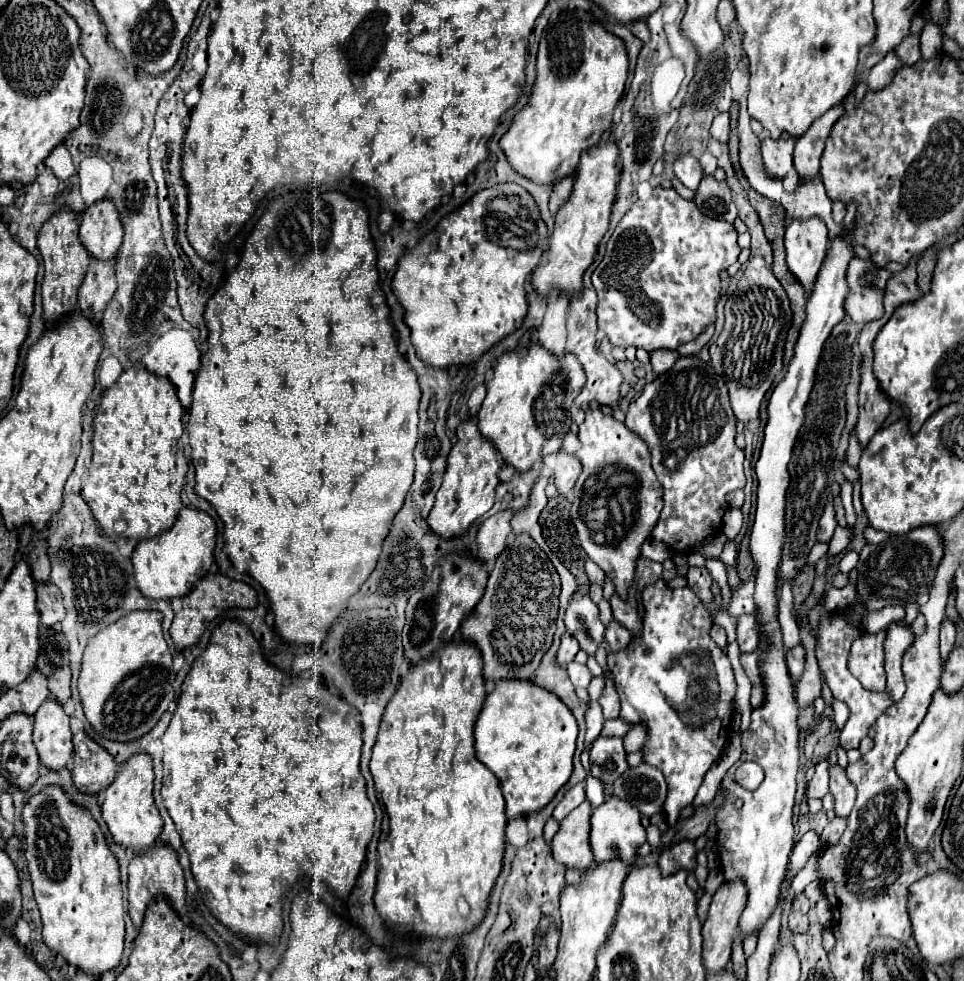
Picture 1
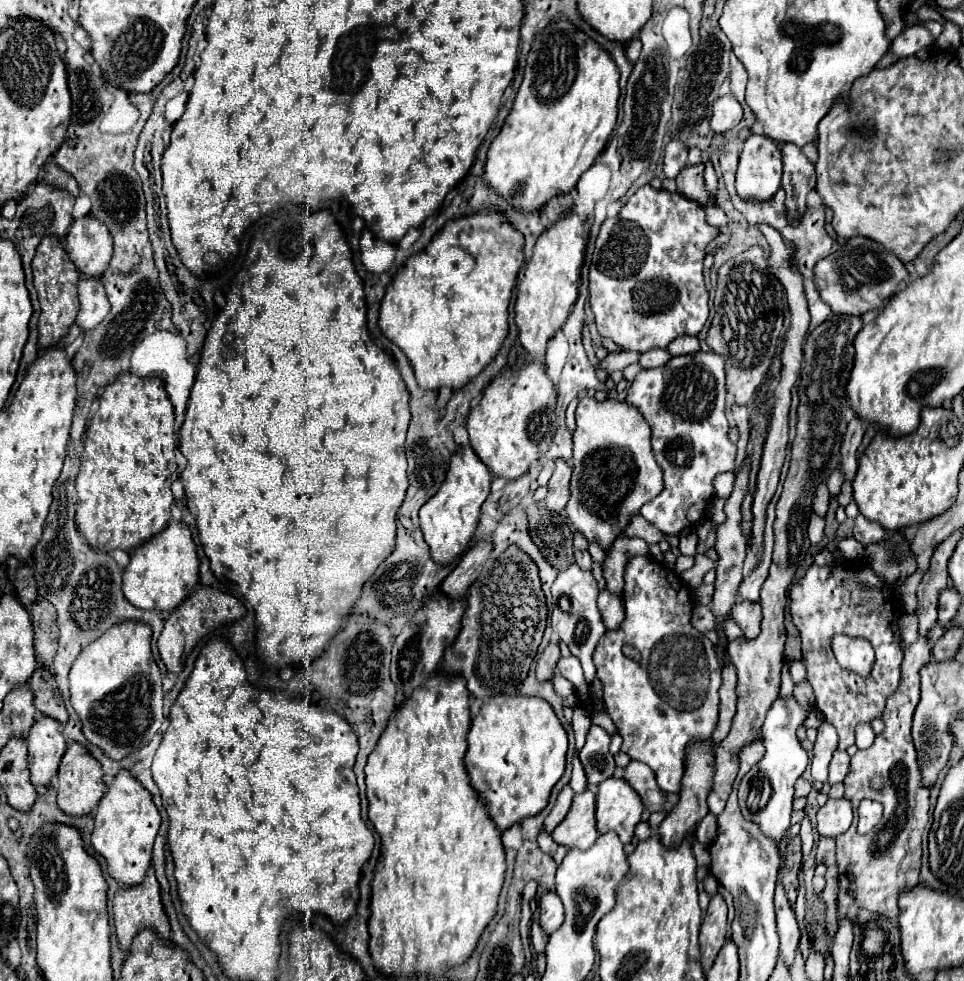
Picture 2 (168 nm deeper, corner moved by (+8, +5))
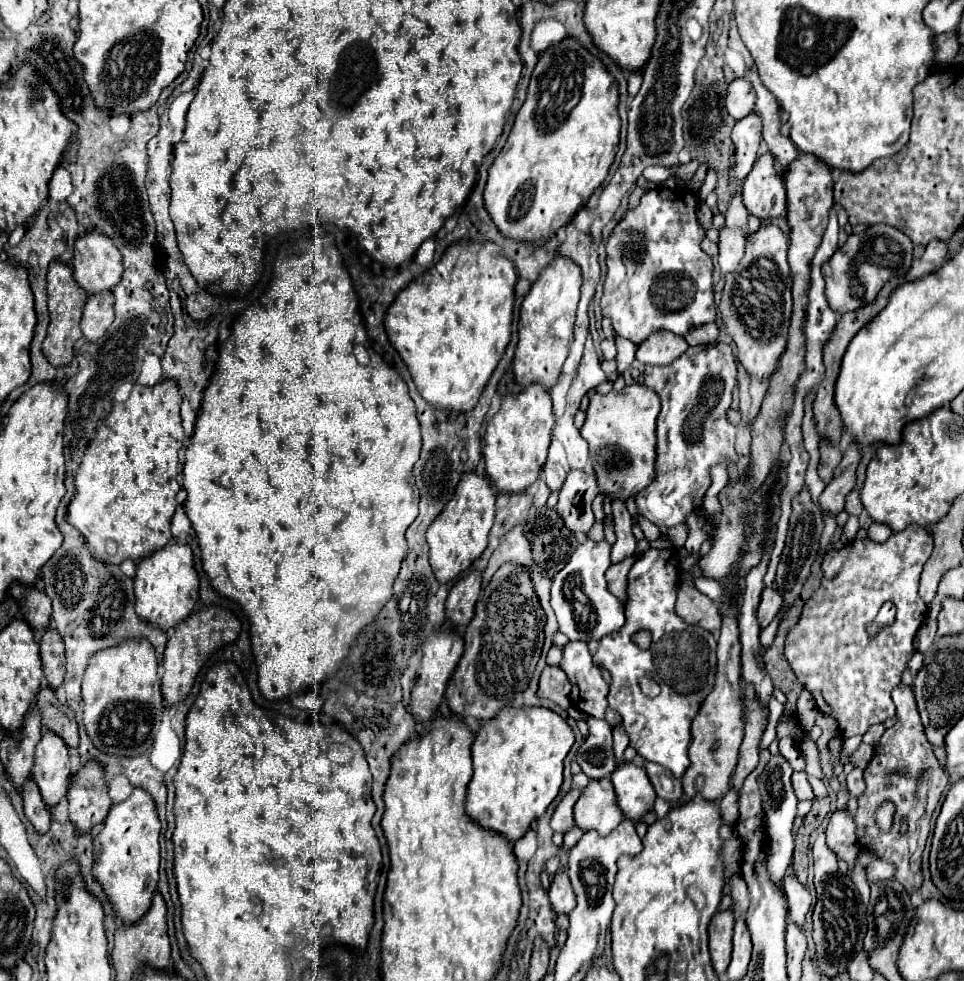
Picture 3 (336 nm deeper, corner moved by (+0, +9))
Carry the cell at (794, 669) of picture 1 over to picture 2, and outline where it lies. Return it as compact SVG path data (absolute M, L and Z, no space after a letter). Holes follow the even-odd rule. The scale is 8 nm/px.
M794 694L790 698L778 698L772 704L772 708L766 714L766 722L762 726L762 740L766 746L766 754L748 772L748 776L742 778L740 788L738 788L738 804L740 804L742 816L746 820L760 824L762 832L766 832L776 842L780 842L780 838L790 828L794 784L802 776L802 772L808 764L808 754L796 738L796 728L806 720L806 716L808 716L808 712L802 710L802 706L796 702Z

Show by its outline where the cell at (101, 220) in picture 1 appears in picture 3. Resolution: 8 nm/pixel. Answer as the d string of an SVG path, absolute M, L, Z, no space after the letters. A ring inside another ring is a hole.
M98 230L76 240L72 258L74 280L88 296L112 290L122 278L122 256L114 242Z

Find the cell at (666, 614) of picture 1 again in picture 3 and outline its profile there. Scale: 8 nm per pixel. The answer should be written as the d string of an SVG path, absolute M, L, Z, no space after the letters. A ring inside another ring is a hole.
M648 548L638 554L638 560L628 574L628 598L624 604L626 624L620 632L612 632L600 640L594 664L612 674L608 702L610 708L620 712L630 746L644 760L656 762L680 778L690 764L688 744L692 718L714 688L716 638L704 628L684 624L674 612L680 586L680 560L676 556L676 550L668 548ZM642 628L652 632L652 646L648 650L640 650L632 642L632 636ZM648 672L660 684L660 694L656 698L644 696L638 686L638 678Z

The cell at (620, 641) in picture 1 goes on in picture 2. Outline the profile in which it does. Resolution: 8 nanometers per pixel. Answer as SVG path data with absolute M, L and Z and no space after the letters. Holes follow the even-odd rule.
M602 590L600 596L598 596L598 608L600 608L600 614L602 614L602 620L604 620L604 626L608 630L614 630L622 624L624 620L624 604L618 596L610 594L608 590Z

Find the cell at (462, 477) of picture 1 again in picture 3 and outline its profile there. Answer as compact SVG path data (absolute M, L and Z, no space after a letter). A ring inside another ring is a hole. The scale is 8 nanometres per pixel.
M468 472L462 476L454 492L454 498L446 504L444 512L432 522L426 534L426 540L430 544L432 572L436 580L440 580L440 584L456 580L486 550L488 532L494 522L494 504L496 504L496 492L488 482L488 478L480 478L476 472Z

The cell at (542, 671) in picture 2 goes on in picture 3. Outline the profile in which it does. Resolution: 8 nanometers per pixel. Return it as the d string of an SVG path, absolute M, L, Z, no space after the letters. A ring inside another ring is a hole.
M546 666L540 674L538 696L554 702L556 706L568 710L570 702L570 680L558 666Z

